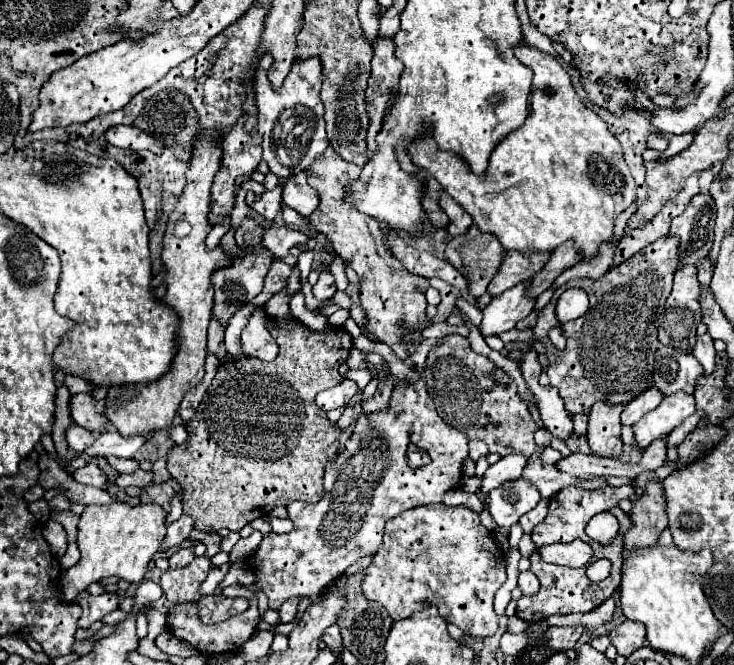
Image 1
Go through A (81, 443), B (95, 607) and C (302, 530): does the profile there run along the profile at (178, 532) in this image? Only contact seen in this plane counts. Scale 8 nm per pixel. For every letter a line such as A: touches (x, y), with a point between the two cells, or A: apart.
A: apart
B: apart
C: apart

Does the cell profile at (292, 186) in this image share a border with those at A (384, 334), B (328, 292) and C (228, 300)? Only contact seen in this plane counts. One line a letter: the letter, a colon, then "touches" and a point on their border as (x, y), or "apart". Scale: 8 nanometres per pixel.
A: touches (315, 190)
B: apart
C: apart

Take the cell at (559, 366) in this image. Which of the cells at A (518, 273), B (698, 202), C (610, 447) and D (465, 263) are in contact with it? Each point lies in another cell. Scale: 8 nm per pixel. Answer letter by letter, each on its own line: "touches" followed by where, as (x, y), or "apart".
A: apart
B: touches (677, 247)
C: touches (606, 403)
D: apart

